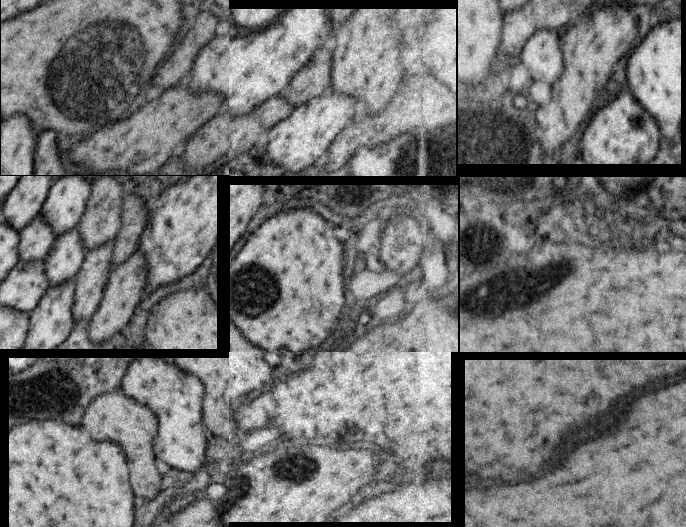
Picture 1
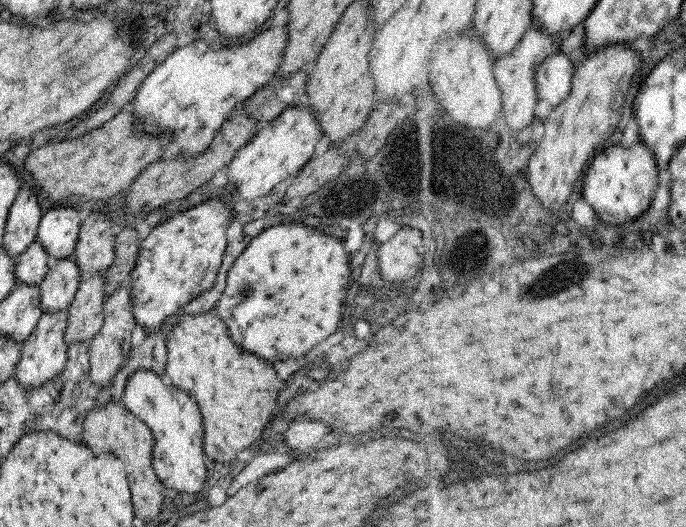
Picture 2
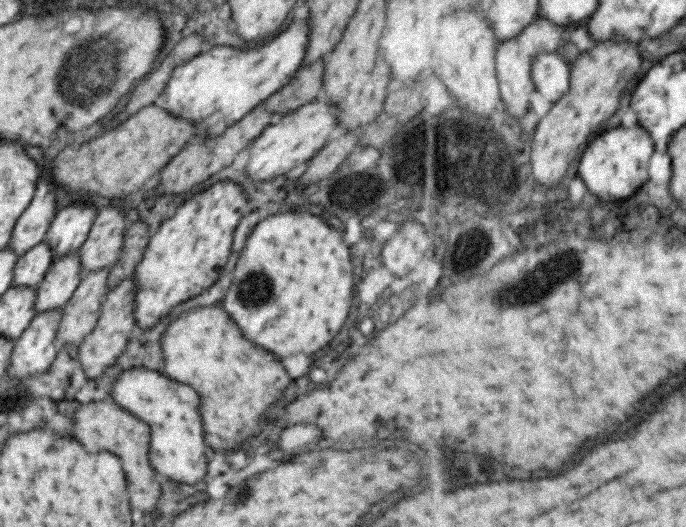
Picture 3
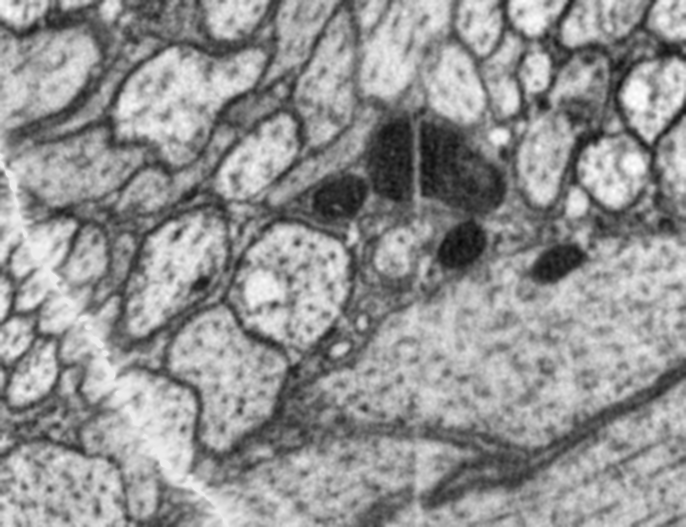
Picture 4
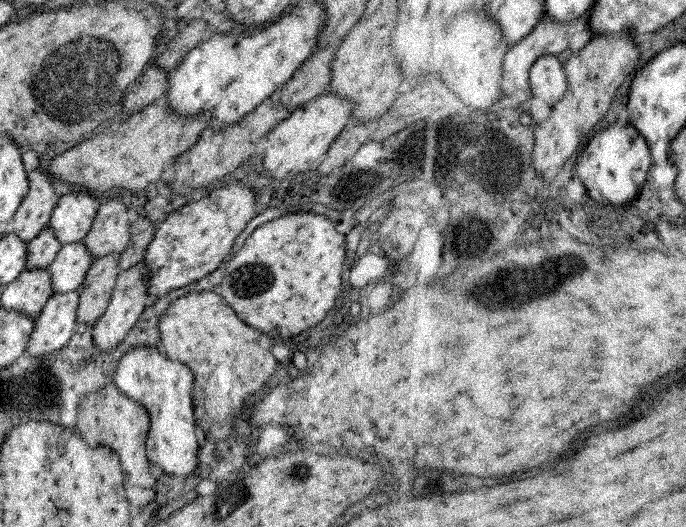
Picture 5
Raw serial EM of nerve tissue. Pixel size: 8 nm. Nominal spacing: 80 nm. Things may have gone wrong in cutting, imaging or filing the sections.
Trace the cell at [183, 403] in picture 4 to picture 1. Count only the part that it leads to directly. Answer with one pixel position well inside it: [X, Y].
[177, 398]

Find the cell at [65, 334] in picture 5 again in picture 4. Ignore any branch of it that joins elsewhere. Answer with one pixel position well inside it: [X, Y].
[32, 378]

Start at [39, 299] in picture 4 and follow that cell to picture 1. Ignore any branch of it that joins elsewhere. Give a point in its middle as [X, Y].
[36, 237]

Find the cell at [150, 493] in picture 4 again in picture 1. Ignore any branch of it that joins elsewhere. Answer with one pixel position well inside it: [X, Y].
[113, 416]

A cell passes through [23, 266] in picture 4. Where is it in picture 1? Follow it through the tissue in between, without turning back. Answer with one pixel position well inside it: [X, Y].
[25, 200]

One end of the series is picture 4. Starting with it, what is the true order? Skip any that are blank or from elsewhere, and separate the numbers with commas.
4, 2, 3, 5, 1

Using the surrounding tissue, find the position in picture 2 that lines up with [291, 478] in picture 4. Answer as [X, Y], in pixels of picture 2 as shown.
[306, 487]

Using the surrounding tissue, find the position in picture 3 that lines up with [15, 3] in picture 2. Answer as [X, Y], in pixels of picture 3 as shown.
[25, 5]

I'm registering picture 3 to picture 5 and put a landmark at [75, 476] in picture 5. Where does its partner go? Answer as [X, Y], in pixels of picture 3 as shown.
[73, 475]

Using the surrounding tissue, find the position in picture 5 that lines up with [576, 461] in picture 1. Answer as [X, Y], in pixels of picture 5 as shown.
[576, 454]

